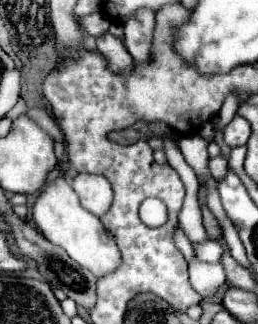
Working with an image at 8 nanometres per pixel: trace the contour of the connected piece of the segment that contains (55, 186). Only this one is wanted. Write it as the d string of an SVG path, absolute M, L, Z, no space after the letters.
M52 175L52 179L48 179L44 183L44 187L32 207L32 217L34 217L40 233L50 243L62 247L78 265L90 269L96 277L102 277L118 267L120 253L118 253L114 237L110 233L106 233L106 229L102 229L102 223L98 217L94 217L90 211L86 211L80 205L78 195L74 193L68 179L64 179L60 175Z

